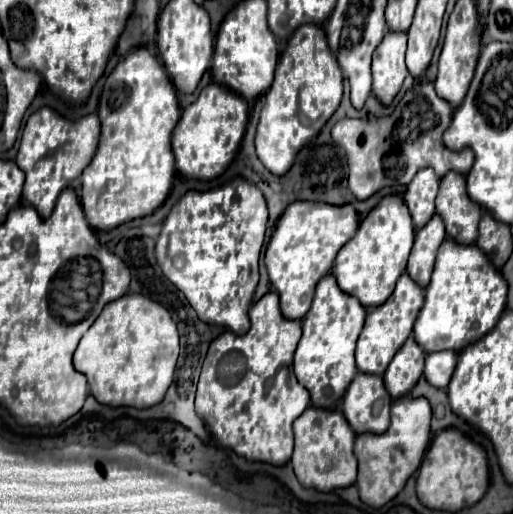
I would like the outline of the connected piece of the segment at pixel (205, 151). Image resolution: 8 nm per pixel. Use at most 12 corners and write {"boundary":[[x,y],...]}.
{"boundary":[[218,83],[184,109],[172,151],[184,177],[218,177],[248,105]]}

